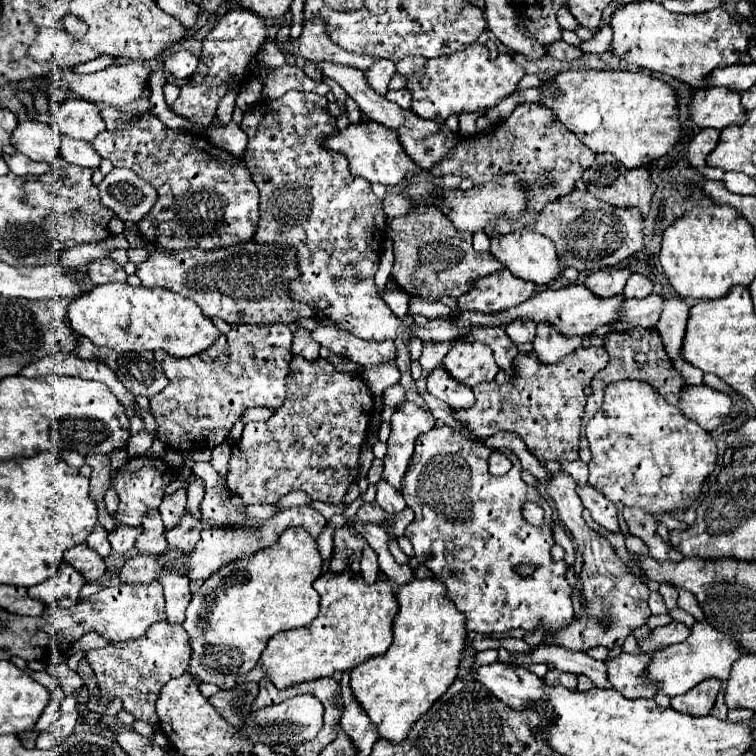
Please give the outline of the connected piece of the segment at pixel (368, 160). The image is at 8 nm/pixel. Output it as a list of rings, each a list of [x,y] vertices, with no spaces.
[[[360,120],[358,124],[348,124],[344,130],[336,130],[334,134],[326,136],[324,148],[346,156],[348,166],[350,166],[350,174],[362,176],[368,182],[382,182],[386,186],[396,186],[400,180],[404,180],[406,172],[414,172],[414,174],[420,172],[420,168],[404,152],[402,144],[396,136],[396,130],[384,128],[378,122]]]

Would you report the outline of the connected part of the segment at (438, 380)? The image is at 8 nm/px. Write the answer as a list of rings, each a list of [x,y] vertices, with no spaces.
[[[438,366],[430,372],[430,376],[426,378],[428,382],[428,392],[440,400],[444,400],[450,408],[460,408],[460,406],[472,406],[474,394],[470,386],[464,386],[460,382],[456,382],[446,370],[444,366]]]

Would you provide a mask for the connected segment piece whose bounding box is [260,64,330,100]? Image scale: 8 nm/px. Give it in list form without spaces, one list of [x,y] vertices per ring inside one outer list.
[[[284,64],[282,68],[276,68],[272,70],[266,80],[262,80],[262,94],[266,98],[280,98],[284,96],[288,90],[300,90],[300,92],[316,92],[316,94],[328,94],[330,88],[320,82],[320,80],[312,80],[304,74],[302,68],[298,66],[290,66],[290,64]]]

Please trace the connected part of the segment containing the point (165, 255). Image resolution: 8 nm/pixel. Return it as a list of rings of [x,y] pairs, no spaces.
[[[246,242],[244,246],[230,246],[230,248],[220,248],[220,250],[196,250],[196,248],[186,248],[186,250],[174,250],[174,252],[164,252],[164,250],[154,250],[150,252],[148,260],[136,266],[136,276],[142,280],[146,288],[166,288],[172,290],[184,298],[192,298],[202,312],[208,318],[222,318],[228,324],[292,324],[298,318],[310,318],[314,316],[314,310],[310,306],[300,306],[298,302],[292,302],[288,298],[288,280],[292,280],[298,274],[296,270],[296,254],[292,250],[284,250],[280,246],[260,246],[256,242]]]

